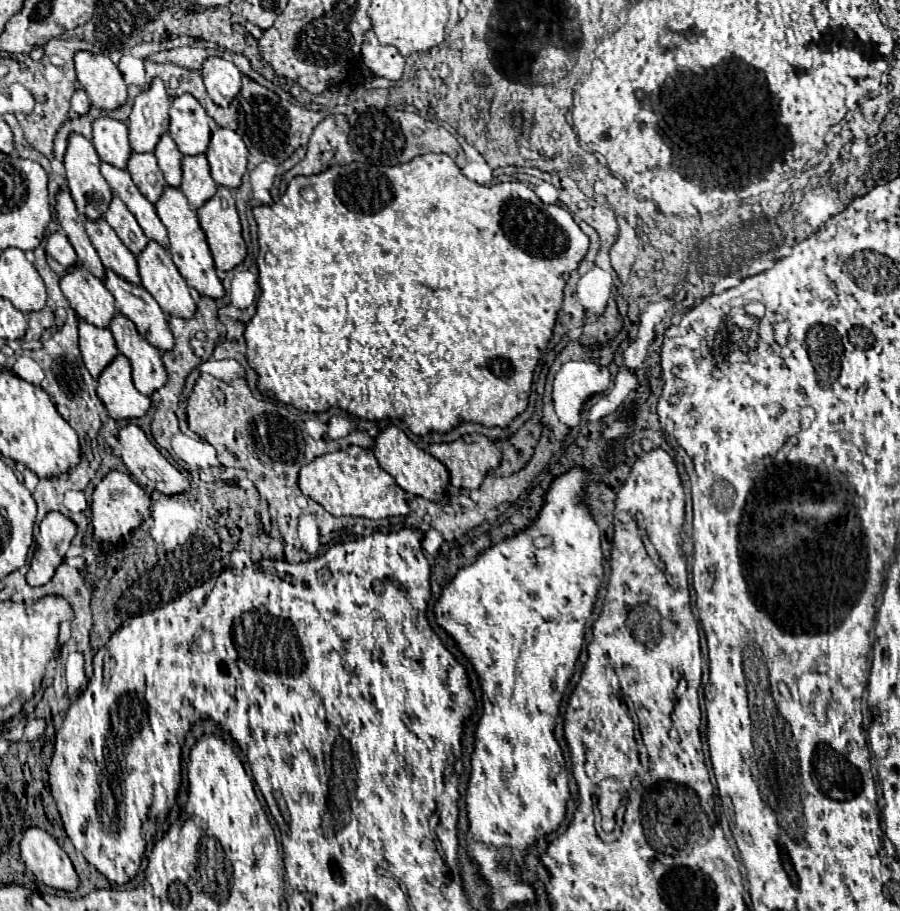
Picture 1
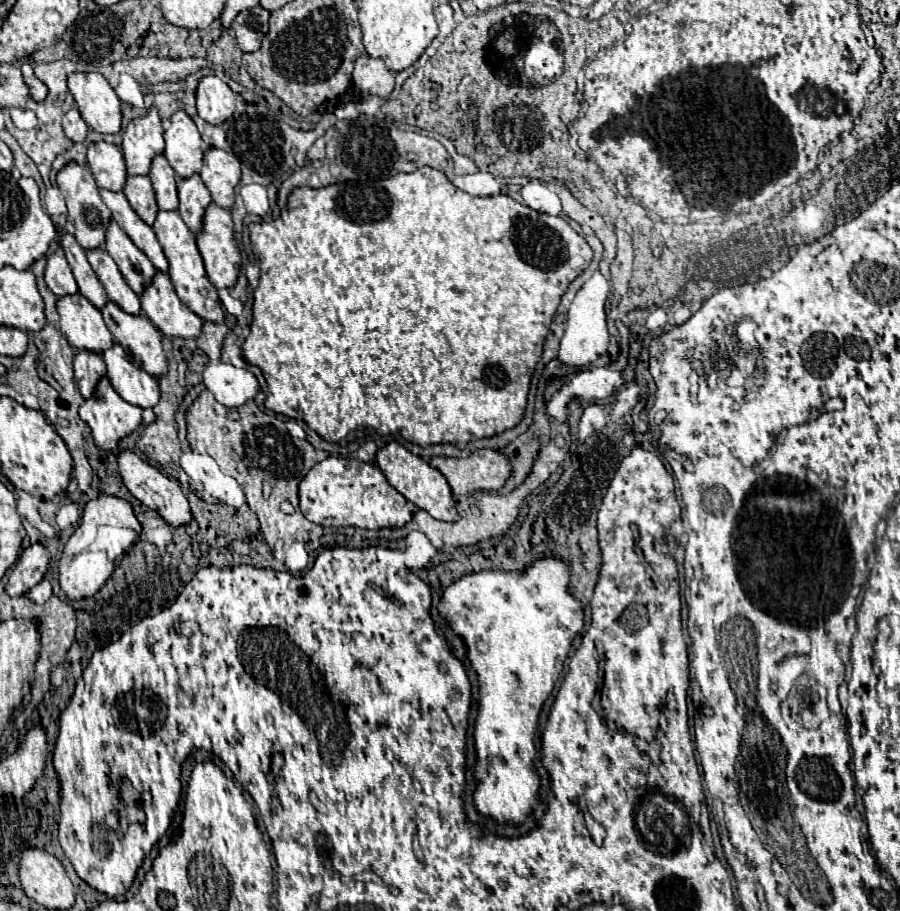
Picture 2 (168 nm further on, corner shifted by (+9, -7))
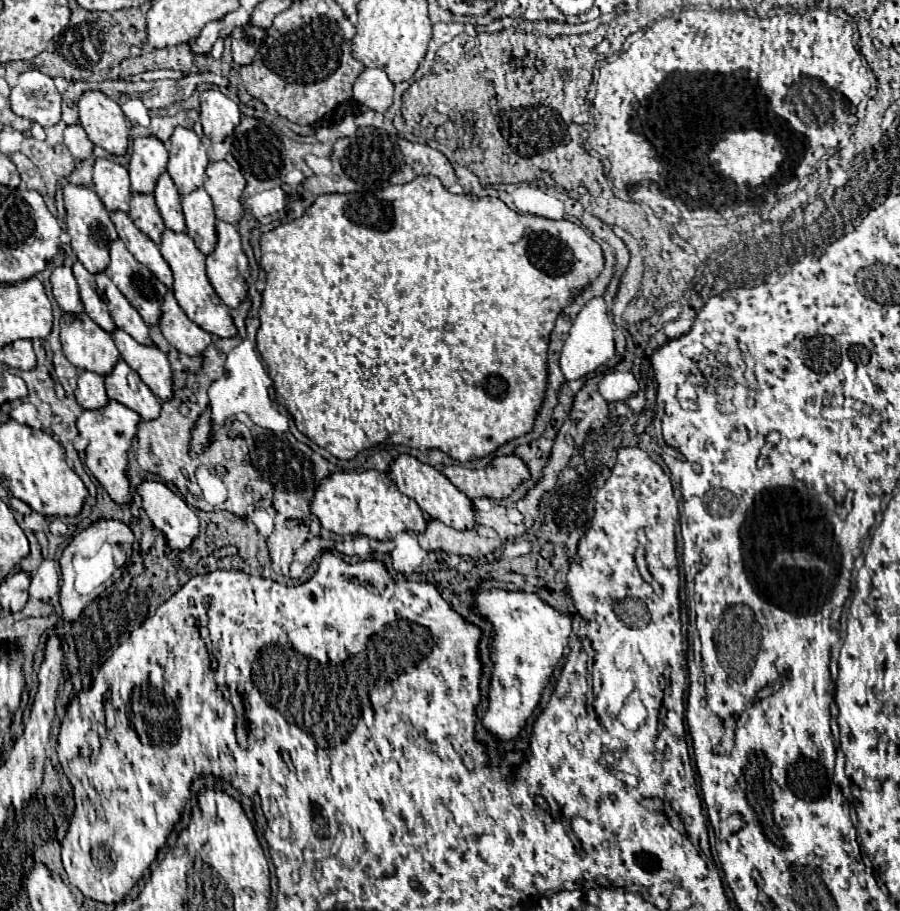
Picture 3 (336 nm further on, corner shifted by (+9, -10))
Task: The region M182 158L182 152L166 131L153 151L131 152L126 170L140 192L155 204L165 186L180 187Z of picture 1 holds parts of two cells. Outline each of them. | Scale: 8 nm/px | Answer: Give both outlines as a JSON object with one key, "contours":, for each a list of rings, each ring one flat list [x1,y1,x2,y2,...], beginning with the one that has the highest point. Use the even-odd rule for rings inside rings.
{"contours":[[[169,131,160,137,153,154,157,158,157,164,164,175,166,185,179,188,182,180,183,154,178,150,178,146,176,146]],[[131,152,127,162,127,172,140,192,155,204,167,186,164,175,157,164,157,158,151,152]]]}

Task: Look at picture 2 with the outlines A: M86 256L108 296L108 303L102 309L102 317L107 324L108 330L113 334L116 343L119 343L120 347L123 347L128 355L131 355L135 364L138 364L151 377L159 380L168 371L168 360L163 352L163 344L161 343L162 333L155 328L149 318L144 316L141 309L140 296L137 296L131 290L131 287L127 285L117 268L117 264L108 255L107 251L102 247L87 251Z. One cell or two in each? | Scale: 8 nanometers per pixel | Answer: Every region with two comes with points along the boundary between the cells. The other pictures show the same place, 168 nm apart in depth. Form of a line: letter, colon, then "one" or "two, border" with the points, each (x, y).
A: two, border (108, 300), (110, 299), (129, 314), (142, 313)

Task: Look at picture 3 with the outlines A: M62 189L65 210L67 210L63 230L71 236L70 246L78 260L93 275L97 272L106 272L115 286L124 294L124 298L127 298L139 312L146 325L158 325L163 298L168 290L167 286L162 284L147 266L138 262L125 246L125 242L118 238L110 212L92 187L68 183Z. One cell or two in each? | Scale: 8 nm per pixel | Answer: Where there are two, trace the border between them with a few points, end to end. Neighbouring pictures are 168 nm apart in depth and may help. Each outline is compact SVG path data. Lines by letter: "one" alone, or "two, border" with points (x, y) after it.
A: two, border (117, 238), (108, 246), (109, 261), (104, 270)

